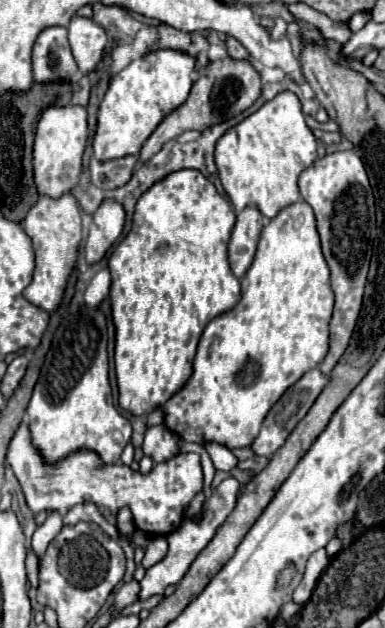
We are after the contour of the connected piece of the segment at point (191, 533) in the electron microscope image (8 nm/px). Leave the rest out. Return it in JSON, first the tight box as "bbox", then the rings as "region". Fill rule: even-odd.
{"bbox":[140,477,240,599],"region":[[[234,477],[224,479],[216,489],[206,489],[206,501],[204,501],[204,505],[200,509],[200,519],[184,519],[182,525],[176,527],[176,531],[172,531],[166,537],[168,539],[168,553],[166,553],[166,557],[160,563],[152,565],[146,571],[146,577],[140,581],[140,599],[148,599],[152,595],[162,595],[168,585],[176,585],[186,575],[186,571],[190,569],[190,563],[212,541],[212,537],[216,535],[218,527],[234,511],[238,495],[240,495],[240,483]]]}

